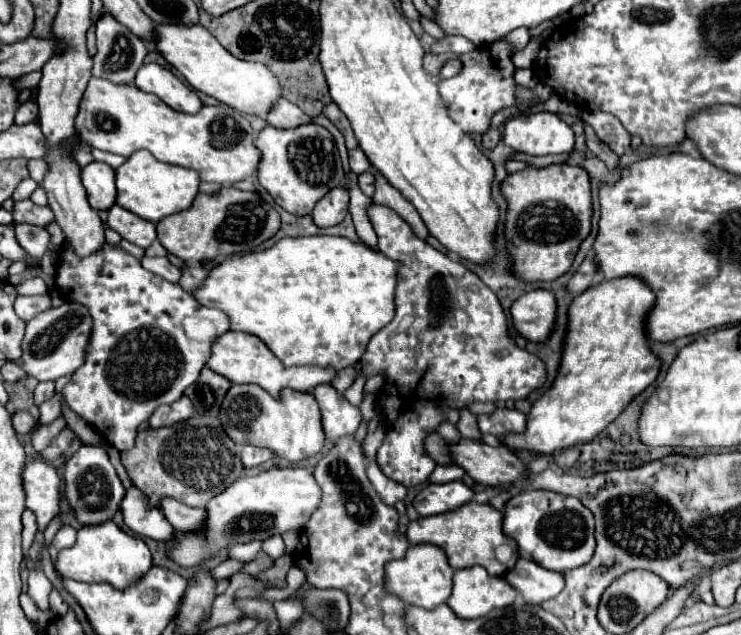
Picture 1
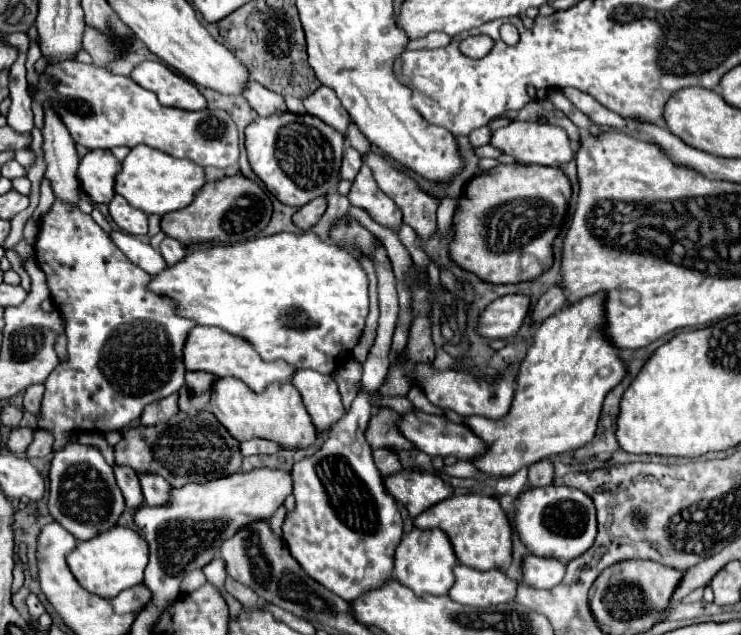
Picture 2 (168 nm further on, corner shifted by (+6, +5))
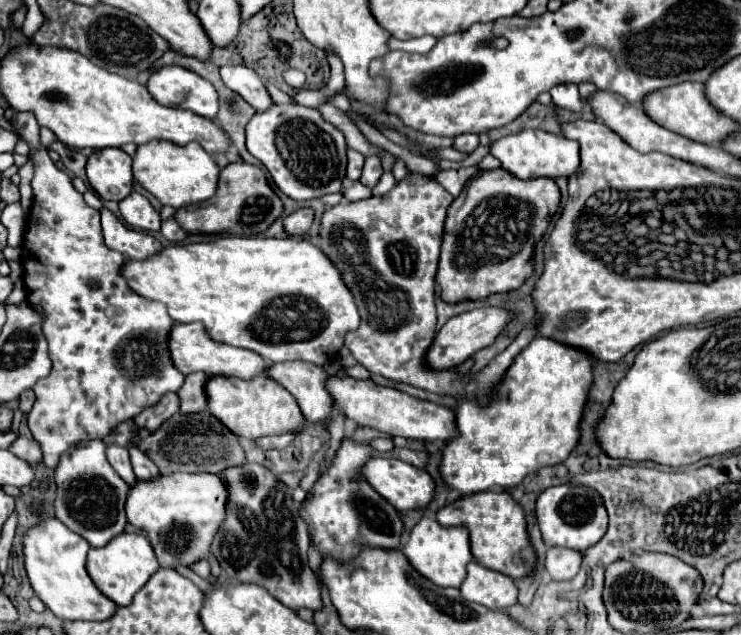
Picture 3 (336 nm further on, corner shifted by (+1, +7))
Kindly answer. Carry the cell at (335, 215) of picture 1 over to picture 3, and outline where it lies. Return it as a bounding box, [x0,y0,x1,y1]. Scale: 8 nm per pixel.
[283,208,315,236]

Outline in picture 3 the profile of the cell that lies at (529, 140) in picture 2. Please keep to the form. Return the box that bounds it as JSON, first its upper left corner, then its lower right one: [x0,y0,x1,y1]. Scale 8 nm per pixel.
[491,130,579,178]

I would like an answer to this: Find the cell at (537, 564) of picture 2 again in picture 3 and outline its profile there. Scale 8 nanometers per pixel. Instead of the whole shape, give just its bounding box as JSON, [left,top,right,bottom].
[545,548,581,580]

